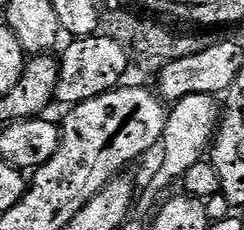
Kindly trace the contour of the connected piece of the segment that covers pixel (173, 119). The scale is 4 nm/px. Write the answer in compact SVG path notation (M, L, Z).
M192 94L181 98L174 104L165 120L164 137L161 142L163 149L163 164L160 165L153 179L135 199L135 209L138 214L154 214L162 204L161 193L165 192L175 180L184 178L187 169L204 160L215 137L215 128L219 117L219 101L216 96L209 94Z

